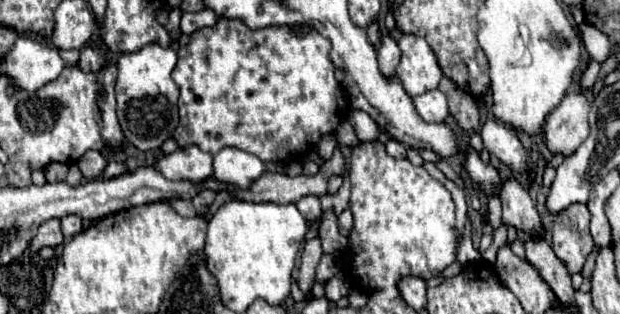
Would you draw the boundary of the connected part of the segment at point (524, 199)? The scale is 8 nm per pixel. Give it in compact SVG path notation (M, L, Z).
M508 179L500 193L502 201L502 223L512 225L528 237L544 237L544 227L540 213L536 211L534 201L528 191L514 179Z

